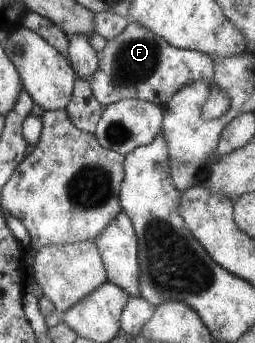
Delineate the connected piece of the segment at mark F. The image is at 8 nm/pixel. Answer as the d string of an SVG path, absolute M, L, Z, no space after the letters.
M130 21L125 30L108 40L105 48L96 55L99 68L90 82L95 98L104 107L121 99L141 99L163 108L176 92L188 84L206 80L214 85L216 64L209 53L169 44L137 21Z

